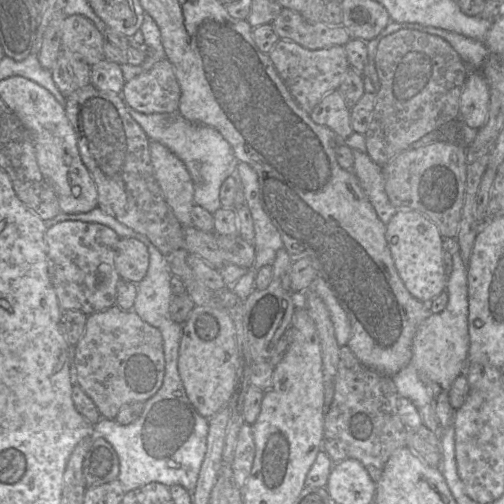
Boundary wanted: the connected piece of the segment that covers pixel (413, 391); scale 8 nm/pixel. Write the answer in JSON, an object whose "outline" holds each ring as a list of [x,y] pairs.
{"outline":[[[443,238],[443,249],[452,255],[452,271],[447,279],[448,302],[440,313],[430,313],[416,329],[412,340],[412,357],[409,363],[392,376],[399,397],[409,399],[417,408],[422,424],[439,439],[454,424],[455,410],[449,402],[453,381],[465,374],[468,364],[468,284],[467,264],[462,260],[455,238]]]}

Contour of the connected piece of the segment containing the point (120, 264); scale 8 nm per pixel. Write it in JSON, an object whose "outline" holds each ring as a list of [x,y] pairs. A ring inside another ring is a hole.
{"outline":[[[121,238],[117,245],[115,267],[121,279],[138,284],[149,267],[148,248],[135,238]]]}

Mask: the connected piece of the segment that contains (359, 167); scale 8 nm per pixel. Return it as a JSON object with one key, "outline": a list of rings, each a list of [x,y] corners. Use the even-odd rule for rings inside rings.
{"outline":[[[352,150],[354,163],[351,170],[359,180],[359,183],[376,211],[379,219],[387,224],[396,213],[385,192],[385,182],[382,174],[382,166],[376,164],[367,154],[359,150]]]}

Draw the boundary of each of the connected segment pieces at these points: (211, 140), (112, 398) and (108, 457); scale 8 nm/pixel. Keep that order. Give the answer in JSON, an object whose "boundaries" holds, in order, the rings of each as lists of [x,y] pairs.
{"boundaries":[[[[127,106],[130,115],[145,131],[150,141],[167,147],[185,165],[194,183],[194,203],[209,213],[221,208],[219,191],[226,178],[236,175],[239,164],[231,145],[213,127],[192,123],[179,114],[143,114]]],[[[114,305],[87,317],[84,334],[75,347],[75,364],[78,384],[93,400],[101,418],[115,419],[122,407],[133,402],[146,402],[162,386],[165,375],[162,335],[133,310],[124,311]]],[[[94,435],[94,442],[83,462],[83,475],[86,489],[118,479],[119,470],[119,458],[113,446],[105,438]]]]}

